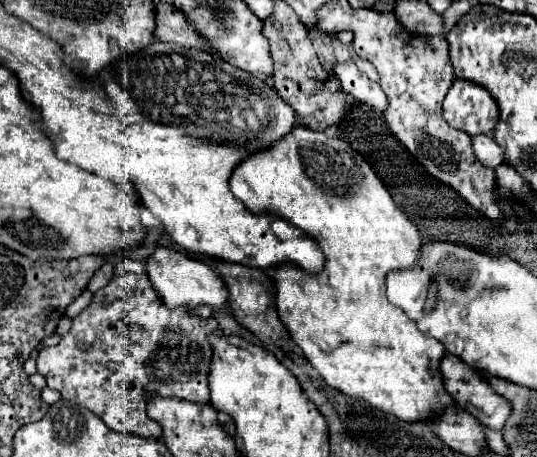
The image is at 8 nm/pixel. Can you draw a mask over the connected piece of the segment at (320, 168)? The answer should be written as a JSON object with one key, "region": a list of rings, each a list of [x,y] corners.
{"region":[[[296,125],[272,147],[260,149],[238,163],[230,175],[230,191],[252,213],[278,215],[290,221],[306,231],[322,249],[326,263],[320,273],[300,271],[294,263],[282,263],[274,267],[274,285],[280,321],[330,387],[350,397],[364,399],[372,407],[384,407],[386,413],[404,421],[426,421],[452,403],[450,395],[444,393],[438,371],[438,363],[444,355],[442,343],[422,335],[406,313],[386,299],[386,273],[414,265],[422,245],[420,233],[396,207],[382,181],[360,153],[338,137],[328,137],[324,131]]]}

